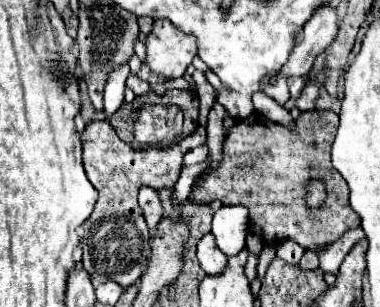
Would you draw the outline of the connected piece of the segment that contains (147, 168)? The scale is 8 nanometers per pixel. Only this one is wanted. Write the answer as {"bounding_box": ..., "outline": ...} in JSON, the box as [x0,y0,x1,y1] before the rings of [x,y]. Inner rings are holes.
{"bounding_box":[80,121,206,287],"outline":[[[92,121],[80,131],[82,137],[82,161],[88,179],[100,193],[92,217],[82,225],[82,249],[84,249],[84,269],[100,283],[116,281],[122,287],[134,285],[146,269],[150,251],[150,233],[146,219],[138,207],[138,191],[142,185],[148,187],[174,187],[180,175],[184,155],[206,141],[206,129],[198,127],[192,135],[184,137],[172,147],[146,147],[132,149],[118,139],[108,121]],[[162,175],[162,177],[150,177]]]}

